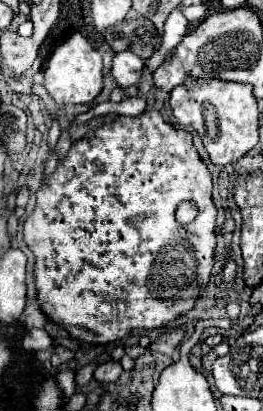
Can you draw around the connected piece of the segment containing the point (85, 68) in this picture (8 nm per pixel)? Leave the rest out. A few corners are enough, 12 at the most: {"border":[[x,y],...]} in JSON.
{"border":[[74,33],[54,49],[44,87],[56,105],[102,91],[102,57]]}

